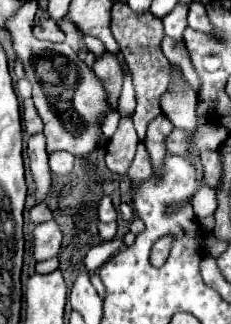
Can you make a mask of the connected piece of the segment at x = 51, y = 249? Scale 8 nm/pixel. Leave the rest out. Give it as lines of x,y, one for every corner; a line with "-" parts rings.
49,220
49,222
37,224
33,234
35,234
33,254
35,254
35,260
37,260
37,262
47,260
47,258
59,254
63,234
61,234
61,228
59,228
57,220

